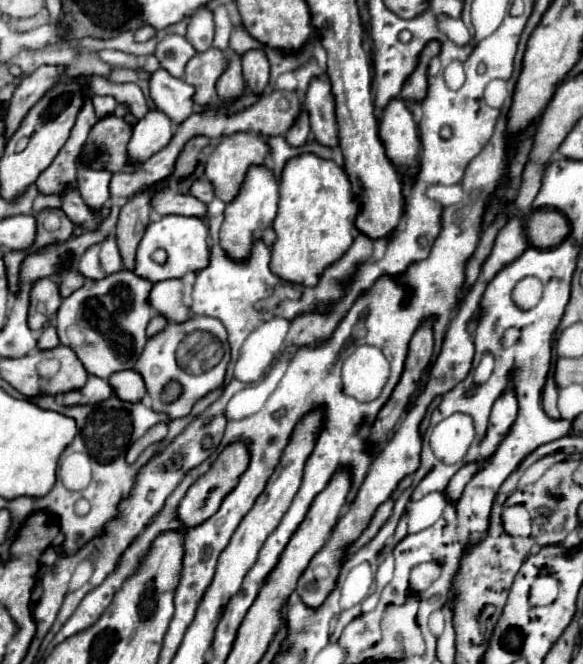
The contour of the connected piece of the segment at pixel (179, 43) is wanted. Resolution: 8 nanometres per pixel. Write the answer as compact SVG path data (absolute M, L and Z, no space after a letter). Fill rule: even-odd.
M168 35L164 37L154 55L158 57L160 65L170 73L170 75L176 75L176 77L182 77L184 75L184 67L188 63L188 59L192 59L192 55L196 55L196 49L188 43L186 37L180 37L180 35Z

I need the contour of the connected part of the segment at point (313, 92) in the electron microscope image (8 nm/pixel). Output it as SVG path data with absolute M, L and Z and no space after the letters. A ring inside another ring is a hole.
M314 79L306 91L304 109L308 109L310 125L316 141L326 147L338 145L336 127L336 99L332 95L328 79Z

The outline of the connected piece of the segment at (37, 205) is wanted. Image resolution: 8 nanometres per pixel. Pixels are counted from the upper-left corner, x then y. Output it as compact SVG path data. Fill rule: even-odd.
M38 195L34 199L34 213L40 213L48 207L60 207L60 197L56 197L56 195Z

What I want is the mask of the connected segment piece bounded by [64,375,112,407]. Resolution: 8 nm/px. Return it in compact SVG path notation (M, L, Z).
M90 375L88 377L88 383L82 389L70 391L70 393L64 395L64 405L66 407L92 405L92 403L102 403L108 397L112 397L112 387L108 385L108 381Z

